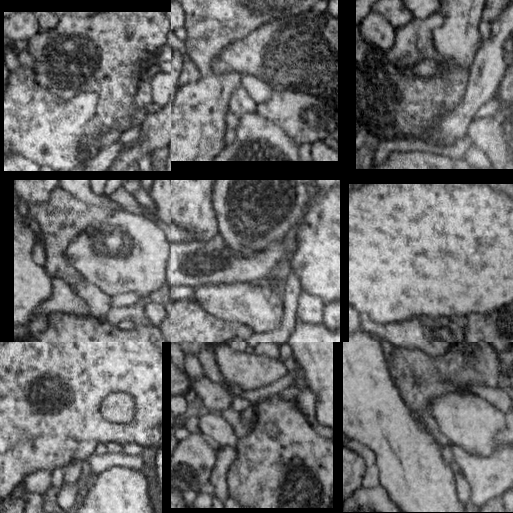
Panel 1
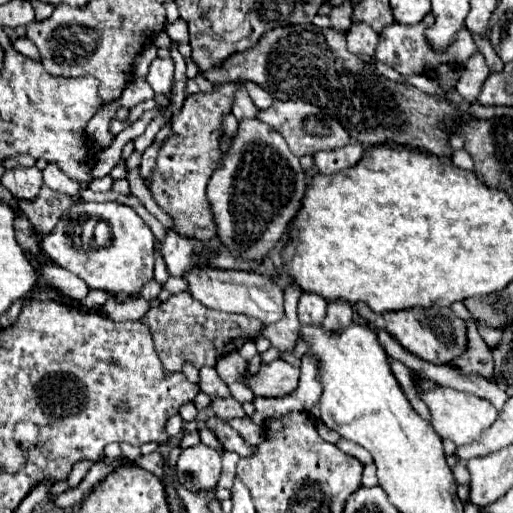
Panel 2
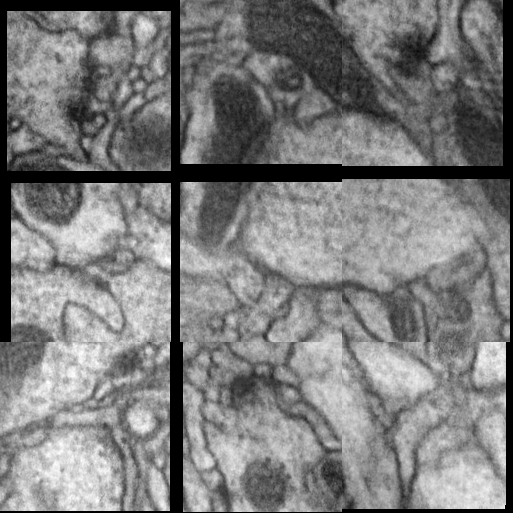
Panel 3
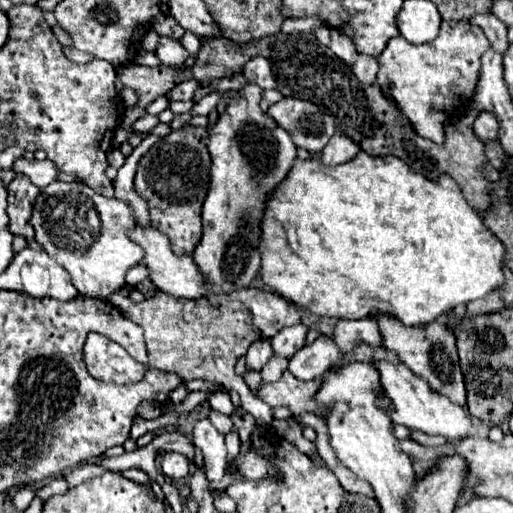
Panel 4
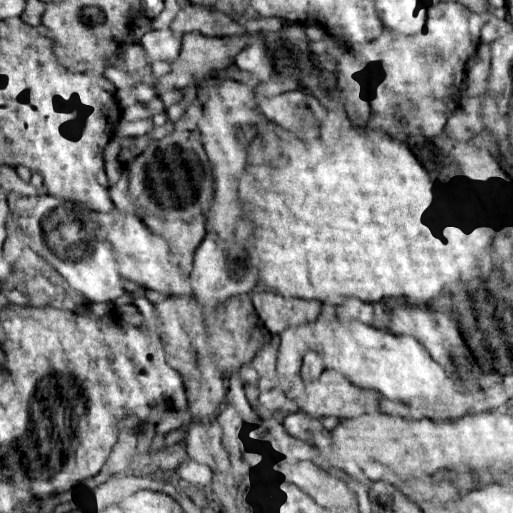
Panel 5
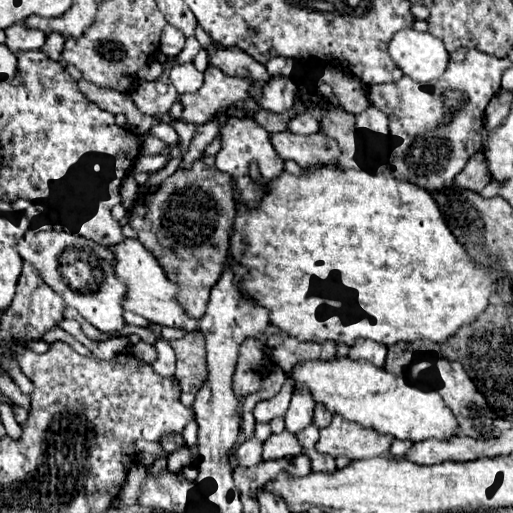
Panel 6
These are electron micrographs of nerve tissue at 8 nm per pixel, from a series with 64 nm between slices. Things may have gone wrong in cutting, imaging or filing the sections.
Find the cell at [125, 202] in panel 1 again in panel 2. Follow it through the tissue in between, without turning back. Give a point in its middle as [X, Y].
[103, 185]

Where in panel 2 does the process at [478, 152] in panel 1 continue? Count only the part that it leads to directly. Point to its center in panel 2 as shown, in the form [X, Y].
[461, 159]

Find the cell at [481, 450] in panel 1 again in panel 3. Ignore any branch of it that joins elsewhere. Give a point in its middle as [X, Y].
[388, 370]

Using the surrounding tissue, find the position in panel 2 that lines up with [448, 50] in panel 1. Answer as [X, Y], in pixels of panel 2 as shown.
[435, 53]

